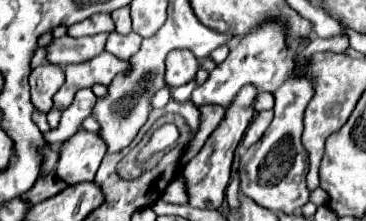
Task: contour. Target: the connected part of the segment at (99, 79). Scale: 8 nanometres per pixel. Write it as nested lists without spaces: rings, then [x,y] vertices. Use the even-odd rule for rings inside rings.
[[[103,52],[101,56],[97,56],[93,60],[87,60],[81,64],[67,64],[67,66],[63,66],[63,70],[65,70],[65,84],[57,90],[55,106],[53,106],[61,112],[65,112],[71,106],[77,90],[93,88],[95,84],[107,87],[117,74],[129,74],[131,64],[115,58],[109,52]]]

